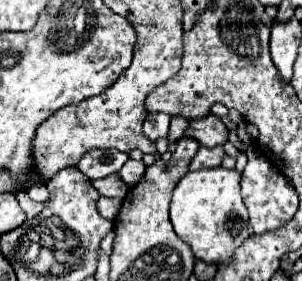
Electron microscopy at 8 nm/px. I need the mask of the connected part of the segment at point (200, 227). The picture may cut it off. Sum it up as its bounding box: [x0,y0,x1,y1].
[171,166,251,264]

